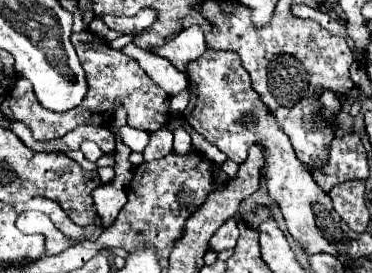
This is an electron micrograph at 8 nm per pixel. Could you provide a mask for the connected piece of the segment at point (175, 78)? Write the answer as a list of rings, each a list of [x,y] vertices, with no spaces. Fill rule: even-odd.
[[[128,43],[122,51],[132,55],[132,59],[136,59],[144,67],[144,71],[154,79],[154,83],[160,85],[168,95],[176,95],[188,87],[186,75],[176,69],[168,59],[158,57],[134,43]]]

